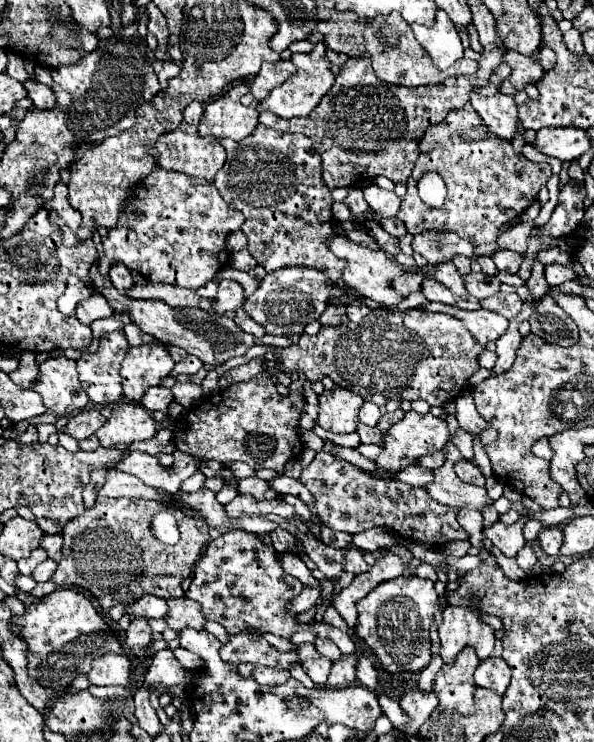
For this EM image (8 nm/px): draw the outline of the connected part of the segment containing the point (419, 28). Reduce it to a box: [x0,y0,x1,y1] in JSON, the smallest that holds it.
[411,9,463,71]

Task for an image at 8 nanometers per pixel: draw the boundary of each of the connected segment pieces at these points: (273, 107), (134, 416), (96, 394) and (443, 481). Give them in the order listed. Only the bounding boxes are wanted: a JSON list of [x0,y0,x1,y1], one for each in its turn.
[[257,43,335,119],[95,401,155,447],[77,331,129,405],[425,441,491,511]]

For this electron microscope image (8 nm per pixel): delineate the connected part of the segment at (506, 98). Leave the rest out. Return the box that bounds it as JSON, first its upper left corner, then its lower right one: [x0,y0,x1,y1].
[471,93,519,139]

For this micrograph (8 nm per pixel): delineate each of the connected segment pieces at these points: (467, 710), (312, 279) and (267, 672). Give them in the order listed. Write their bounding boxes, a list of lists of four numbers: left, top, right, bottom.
[[433,647,481,715],[243,267,345,335],[253,667,289,685]]

